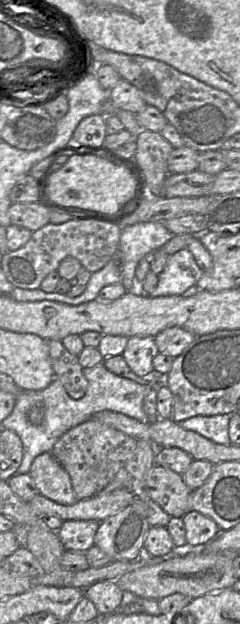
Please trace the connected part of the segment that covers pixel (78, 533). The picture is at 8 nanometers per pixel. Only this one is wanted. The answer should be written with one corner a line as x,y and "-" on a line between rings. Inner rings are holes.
66,520
56,534
65,551
87,551
94,545
99,524
96,520

